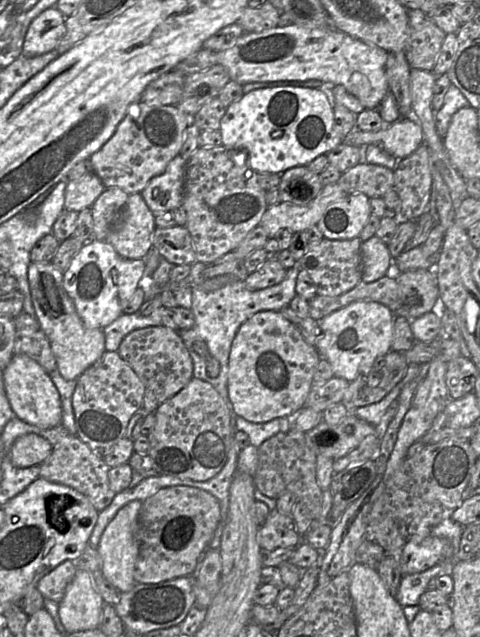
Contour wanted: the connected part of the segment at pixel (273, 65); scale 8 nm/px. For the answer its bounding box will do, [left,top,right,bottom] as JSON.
[216,24,389,109]

